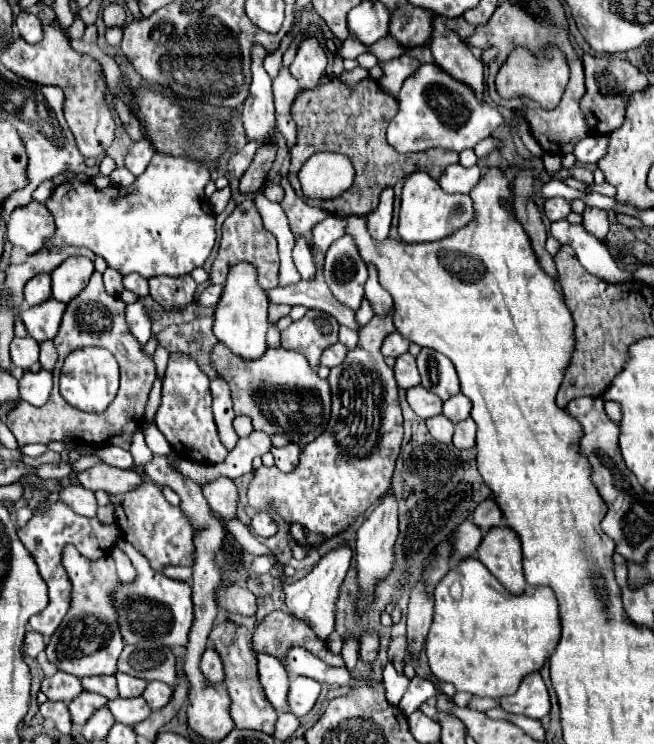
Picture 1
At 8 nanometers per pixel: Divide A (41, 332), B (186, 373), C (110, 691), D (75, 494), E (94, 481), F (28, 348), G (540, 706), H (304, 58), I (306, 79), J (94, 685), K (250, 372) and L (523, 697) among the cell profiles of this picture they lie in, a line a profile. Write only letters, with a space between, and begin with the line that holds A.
A
B
C J
D
E
F
G L
H I
K

